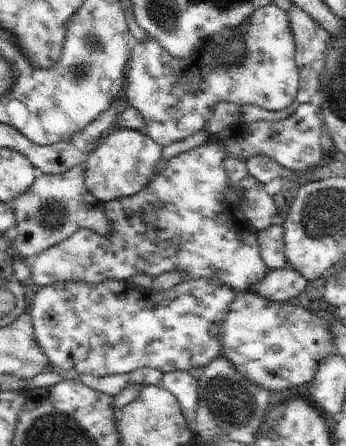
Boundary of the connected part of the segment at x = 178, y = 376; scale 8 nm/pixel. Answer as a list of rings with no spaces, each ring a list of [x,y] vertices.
[[[172,371],[165,373],[159,383],[168,392],[175,396],[179,408],[187,420],[187,426],[192,428],[196,420],[199,404],[198,380],[189,371]]]

